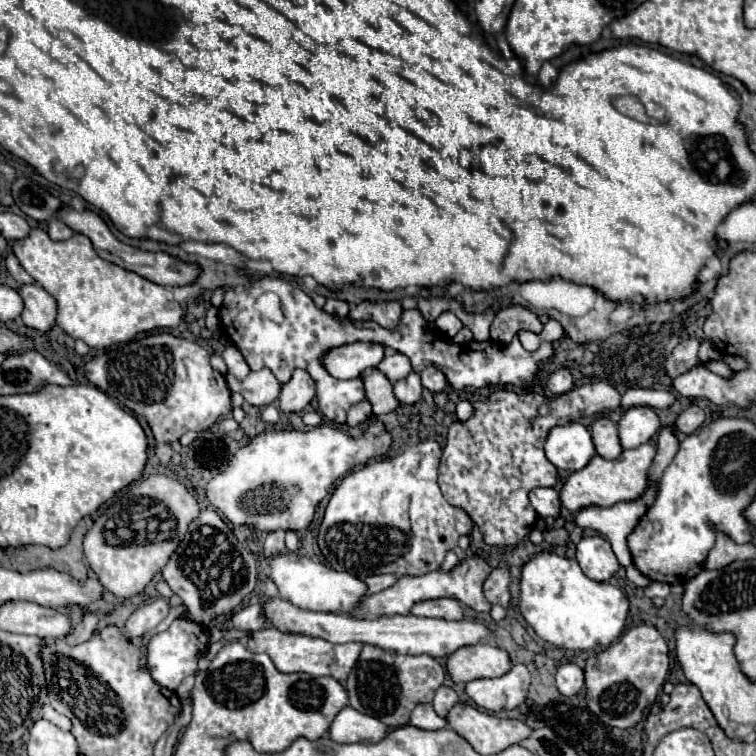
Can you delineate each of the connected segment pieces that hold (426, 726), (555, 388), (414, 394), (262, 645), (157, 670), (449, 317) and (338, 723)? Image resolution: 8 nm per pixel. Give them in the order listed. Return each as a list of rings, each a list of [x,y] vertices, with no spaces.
[[[418,704],[418,708],[414,708],[412,716],[410,716],[410,724],[422,730],[440,730],[446,728],[446,720],[440,718],[432,704]]]
[[[560,368],[560,370],[556,370],[556,372],[550,374],[546,386],[548,386],[548,390],[550,390],[554,396],[560,396],[560,394],[564,394],[564,392],[568,392],[568,390],[572,388],[572,376],[570,376],[568,370]]]
[[[410,372],[404,380],[398,380],[394,384],[394,396],[402,402],[402,404],[418,404],[422,402],[422,384],[420,384],[420,376],[416,372]]]
[[[260,628],[258,632],[250,632],[248,636],[248,648],[252,652],[266,652],[276,668],[280,672],[306,672],[310,676],[332,676],[340,684],[346,682],[348,672],[356,664],[362,644],[358,642],[348,642],[348,644],[330,644],[320,638],[308,638],[308,636],[292,636],[284,634],[276,628]]]
[[[176,618],[168,630],[152,636],[148,642],[148,670],[150,670],[152,678],[160,686],[164,686],[168,690],[176,690],[186,676],[190,676],[198,670],[198,658],[202,652],[202,642],[200,642],[202,636],[206,636],[204,626],[198,622],[192,622],[188,618]]]
[[[442,312],[434,324],[436,324],[436,328],[438,328],[442,334],[446,334],[448,338],[454,338],[454,336],[462,330],[462,322],[460,322],[452,312]]]
[[[346,706],[338,712],[334,722],[330,724],[328,736],[340,744],[380,742],[386,736],[386,726],[378,718],[366,716],[354,708]]]

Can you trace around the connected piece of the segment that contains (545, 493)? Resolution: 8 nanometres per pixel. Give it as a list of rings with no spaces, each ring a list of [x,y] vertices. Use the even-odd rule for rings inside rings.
[[[534,488],[530,492],[530,502],[542,518],[554,518],[560,514],[560,498],[554,488]]]

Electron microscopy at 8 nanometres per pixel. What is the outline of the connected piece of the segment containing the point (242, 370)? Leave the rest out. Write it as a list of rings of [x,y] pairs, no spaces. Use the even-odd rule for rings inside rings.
[[[228,346],[228,348],[222,352],[222,358],[224,358],[226,366],[228,366],[228,374],[232,374],[234,378],[244,380],[244,378],[250,374],[250,368],[248,368],[244,356],[238,352],[238,348]]]

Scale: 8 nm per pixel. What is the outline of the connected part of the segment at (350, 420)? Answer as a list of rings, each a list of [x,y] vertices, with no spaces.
[[[362,400],[360,404],[352,406],[347,412],[346,424],[352,428],[352,426],[360,426],[364,422],[368,422],[372,416],[372,407],[368,400]]]

